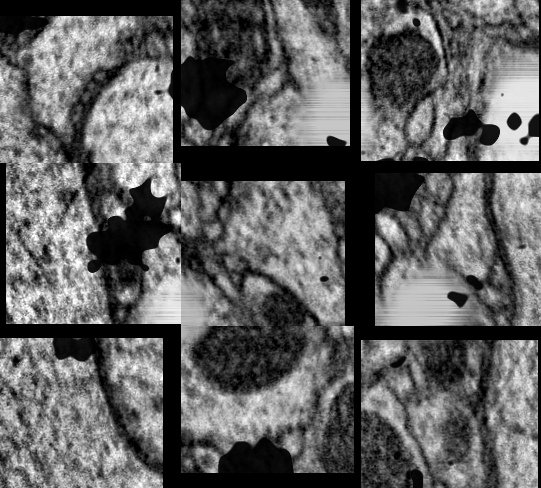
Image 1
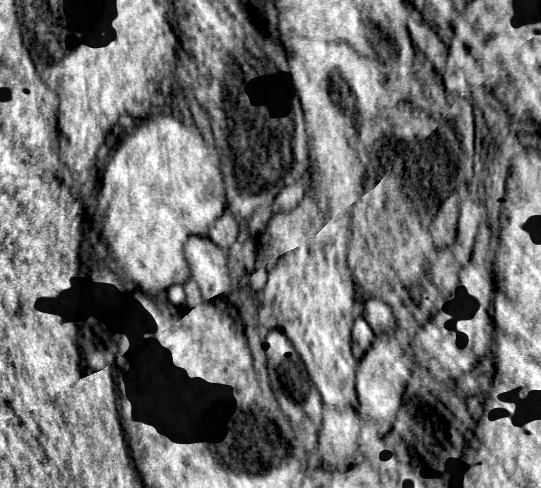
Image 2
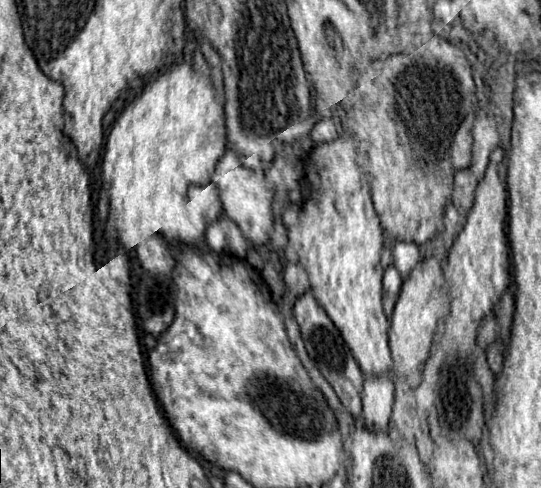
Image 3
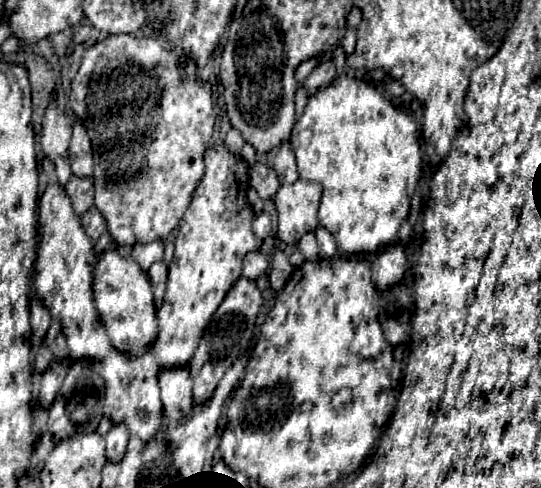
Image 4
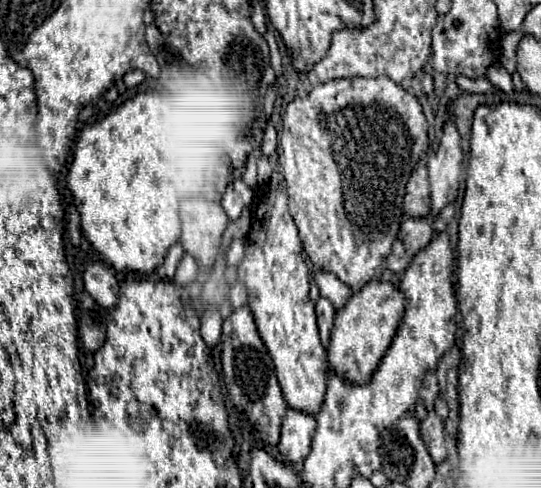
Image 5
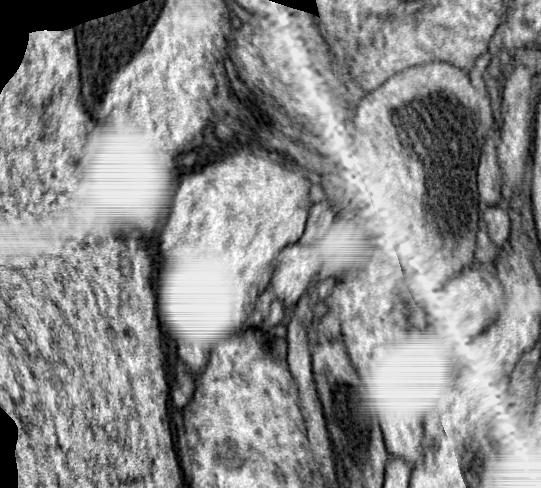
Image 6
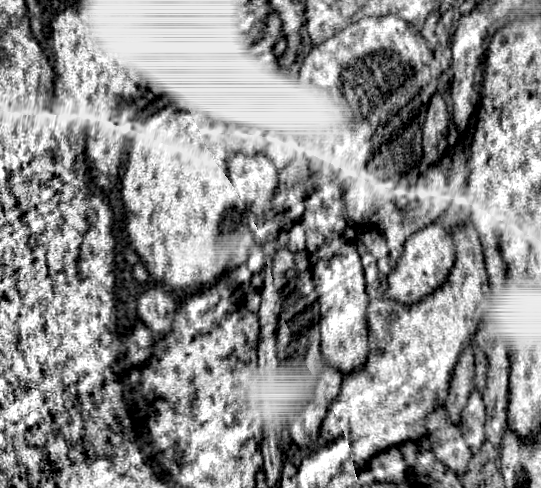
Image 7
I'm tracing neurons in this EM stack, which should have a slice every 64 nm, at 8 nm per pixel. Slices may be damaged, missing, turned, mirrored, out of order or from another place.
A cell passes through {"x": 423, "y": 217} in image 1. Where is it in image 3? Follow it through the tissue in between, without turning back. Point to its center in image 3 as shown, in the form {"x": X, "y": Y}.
{"x": 456, "y": 220}

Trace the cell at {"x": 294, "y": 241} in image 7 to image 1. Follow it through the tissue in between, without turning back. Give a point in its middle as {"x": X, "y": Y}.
{"x": 234, "y": 265}

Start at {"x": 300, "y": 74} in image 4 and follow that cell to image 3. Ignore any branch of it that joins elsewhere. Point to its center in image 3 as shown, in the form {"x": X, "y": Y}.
{"x": 211, "y": 53}

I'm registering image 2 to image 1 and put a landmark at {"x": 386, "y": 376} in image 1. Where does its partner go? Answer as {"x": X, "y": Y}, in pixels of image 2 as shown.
{"x": 370, "y": 457}

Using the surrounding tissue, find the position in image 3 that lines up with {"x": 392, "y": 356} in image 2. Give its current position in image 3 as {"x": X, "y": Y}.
{"x": 420, "y": 303}

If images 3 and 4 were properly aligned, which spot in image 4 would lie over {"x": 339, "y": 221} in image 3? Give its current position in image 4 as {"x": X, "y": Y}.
{"x": 220, "y": 222}

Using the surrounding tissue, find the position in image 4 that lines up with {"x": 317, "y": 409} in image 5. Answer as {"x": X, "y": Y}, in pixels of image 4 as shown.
{"x": 160, "y": 368}

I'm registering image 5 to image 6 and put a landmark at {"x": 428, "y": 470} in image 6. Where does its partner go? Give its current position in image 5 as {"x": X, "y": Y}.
{"x": 335, "y": 429}

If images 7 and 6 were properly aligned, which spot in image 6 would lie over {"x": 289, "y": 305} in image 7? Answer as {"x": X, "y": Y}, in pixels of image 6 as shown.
{"x": 341, "y": 393}

